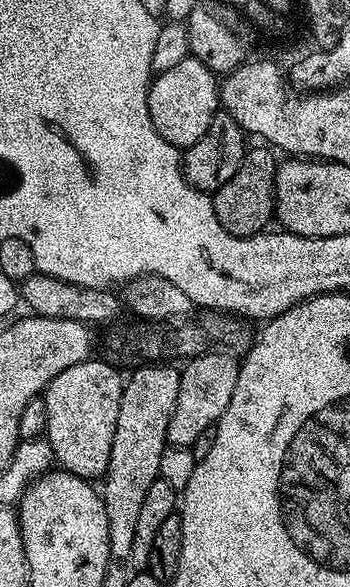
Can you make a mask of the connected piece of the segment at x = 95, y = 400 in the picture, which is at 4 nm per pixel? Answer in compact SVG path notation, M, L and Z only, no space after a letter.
M105 359L97 360L67 367L67 371L51 379L43 394L47 407L45 437L53 449L56 464L61 464L58 466L64 472L74 473L90 483L96 482L96 477L97 480L104 478L109 466L123 388L118 366Z

